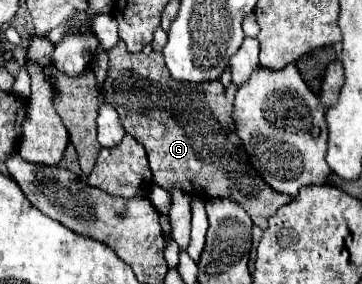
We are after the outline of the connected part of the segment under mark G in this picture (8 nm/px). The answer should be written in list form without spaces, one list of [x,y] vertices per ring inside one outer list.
[[[118,41],[108,51],[108,59],[110,67],[102,85],[96,83],[96,75],[90,67],[78,77],[64,75],[54,65],[44,67],[44,75],[50,79],[54,91],[54,109],[70,133],[84,175],[92,171],[100,151],[96,139],[100,103],[110,103],[118,111],[126,133],[144,145],[154,183],[166,191],[178,187],[200,199],[232,199],[240,203],[262,229],[268,227],[268,217],[272,217],[272,213],[292,201],[290,195],[274,191],[264,179],[260,179],[260,173],[252,167],[248,153],[236,135],[232,109],[238,87],[234,83],[176,83],[164,67],[162,53],[130,53],[124,41]]]

